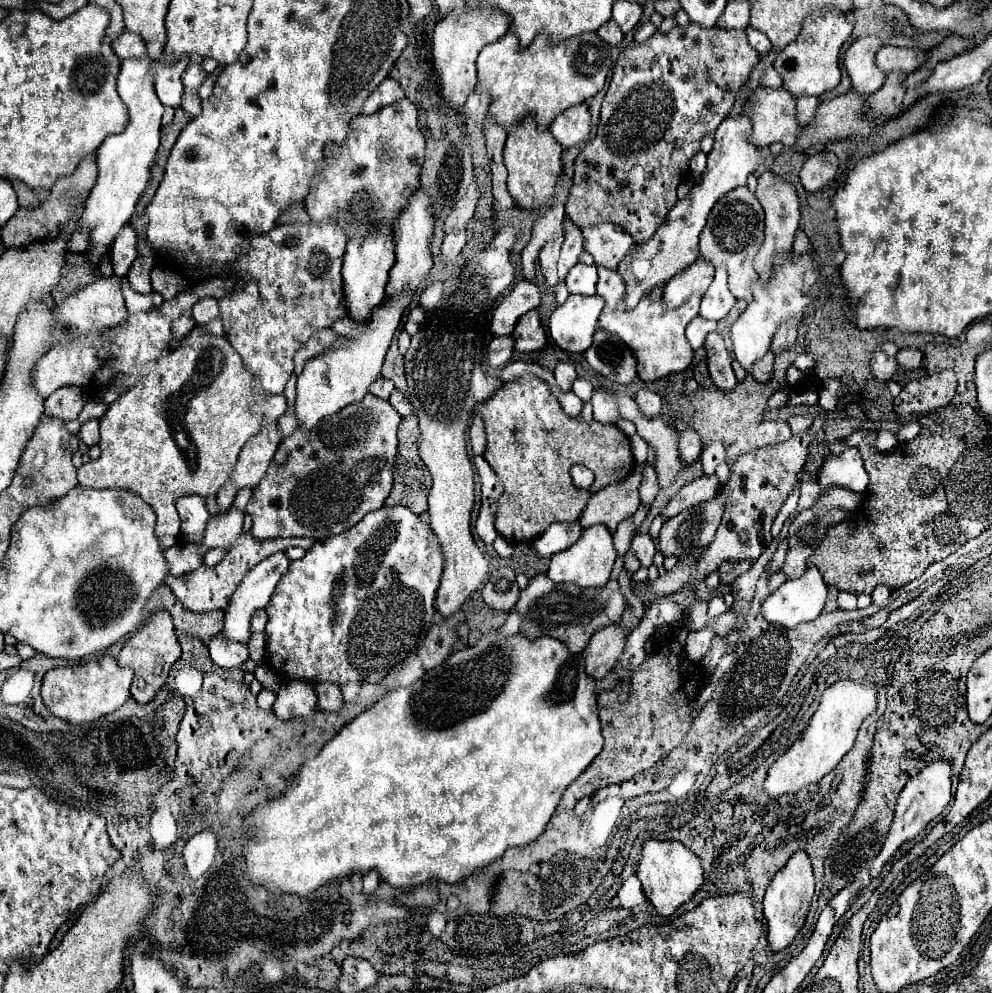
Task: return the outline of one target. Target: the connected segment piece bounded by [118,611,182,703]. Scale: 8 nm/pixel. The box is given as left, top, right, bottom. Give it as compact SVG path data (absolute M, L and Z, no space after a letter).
M158 611L158 613L150 615L150 619L144 623L144 627L138 629L124 643L124 647L118 655L118 665L134 669L134 681L132 681L132 687L130 687L132 697L138 703L148 703L150 699L154 699L154 695L166 683L170 667L178 661L180 655L182 655L182 649L180 649L180 643L176 639L176 635L174 635L174 625L172 625L170 613L168 611Z

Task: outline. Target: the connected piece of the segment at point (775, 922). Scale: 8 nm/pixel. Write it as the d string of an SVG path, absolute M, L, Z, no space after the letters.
M796 851L788 863L774 875L764 895L764 917L768 923L768 943L772 951L782 951L792 943L796 933L802 929L806 913L810 909L810 901L814 897L814 875L808 855Z

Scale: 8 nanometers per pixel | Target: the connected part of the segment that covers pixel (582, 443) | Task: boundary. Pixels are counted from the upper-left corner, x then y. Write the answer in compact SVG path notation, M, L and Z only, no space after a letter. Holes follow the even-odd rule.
M532 373L522 375L510 383L504 383L490 399L486 399L480 405L480 413L484 417L486 437L488 437L484 459L490 463L490 467L494 469L498 481L504 485L506 491L498 501L494 527L510 543L532 541L554 521L570 521L570 523L578 521L592 493L600 491L602 487L614 481L622 481L634 469L630 439L616 425L600 425L594 419L588 423L582 419L582 415L578 419L572 419L570 415L564 413L558 399L552 395L548 383L544 383ZM576 463L586 465L590 471L594 471L594 483L588 489L580 489L572 483L570 467Z

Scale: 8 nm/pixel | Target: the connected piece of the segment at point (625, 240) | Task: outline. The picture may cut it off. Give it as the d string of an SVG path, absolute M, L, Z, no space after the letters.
M600 223L582 229L582 233L584 233L584 249L594 257L596 265L604 265L608 269L616 269L618 263L636 245L632 235L614 223Z

